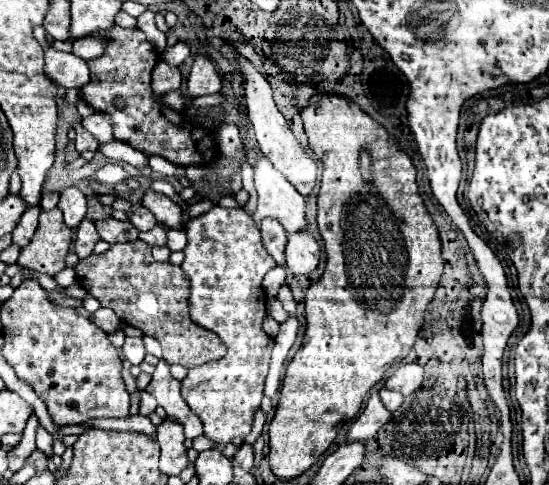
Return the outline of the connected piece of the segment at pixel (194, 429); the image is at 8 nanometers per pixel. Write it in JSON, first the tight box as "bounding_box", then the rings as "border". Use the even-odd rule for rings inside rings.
{"bounding_box":[146,359,202,439],"border":[[[160,359],[160,363],[156,365],[156,371],[152,375],[152,381],[146,389],[156,397],[158,405],[164,407],[166,415],[184,427],[184,435],[188,439],[194,439],[194,437],[202,435],[202,423],[190,411],[190,407],[184,403],[184,399],[178,391],[178,387],[180,387],[178,383],[180,381],[176,381],[170,375],[170,365],[164,359]]]}

